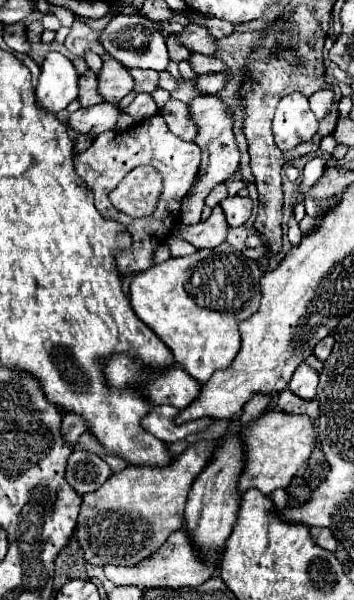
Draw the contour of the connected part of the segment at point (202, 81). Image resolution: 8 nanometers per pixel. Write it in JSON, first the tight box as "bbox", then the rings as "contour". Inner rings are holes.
{"bbox":[196,73,226,93],"contour":[[[208,73],[196,79],[196,87],[200,89],[200,93],[218,93],[224,85],[226,85],[224,73]]]}

